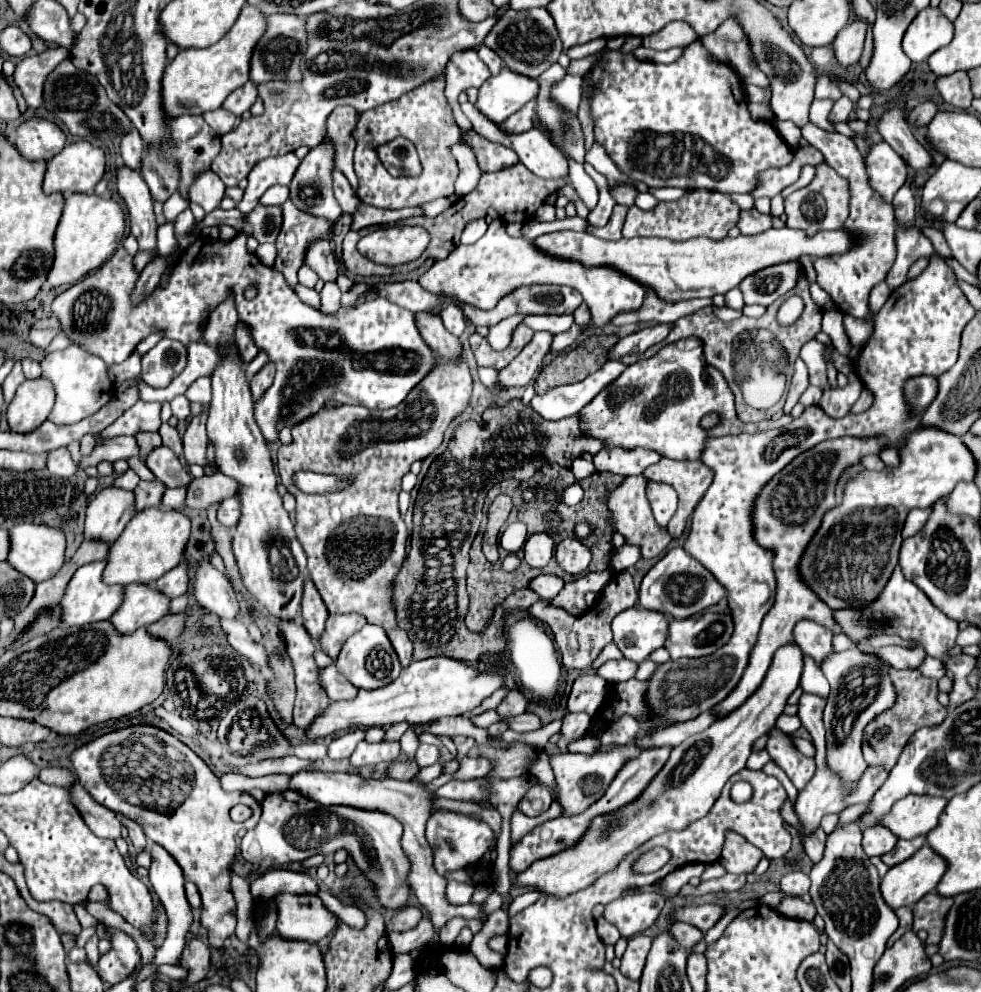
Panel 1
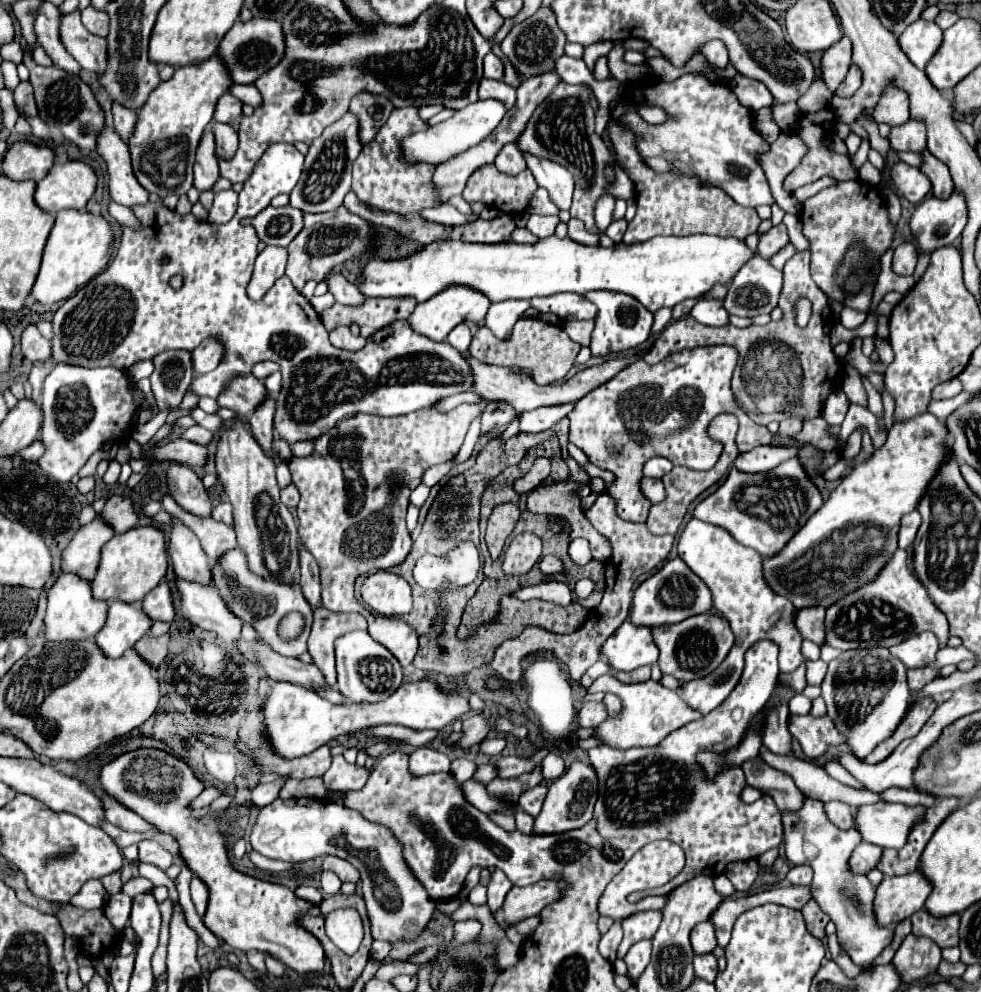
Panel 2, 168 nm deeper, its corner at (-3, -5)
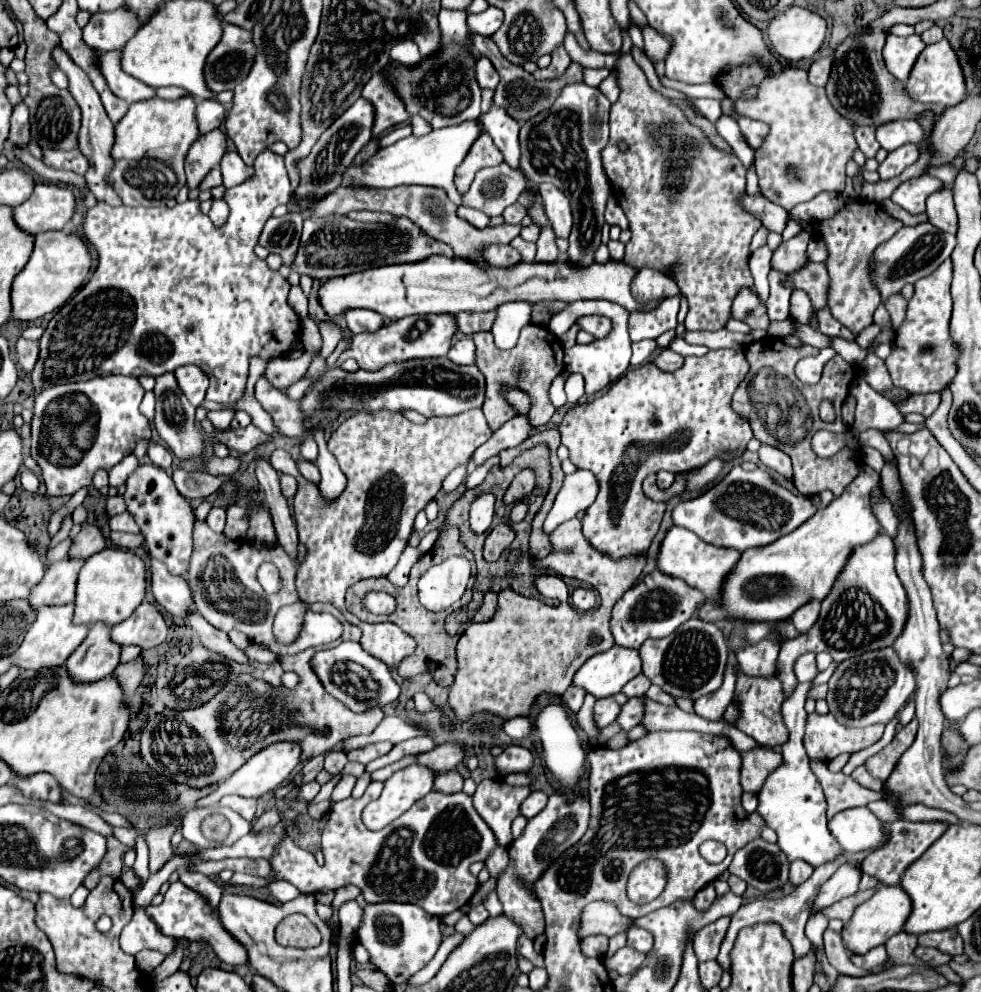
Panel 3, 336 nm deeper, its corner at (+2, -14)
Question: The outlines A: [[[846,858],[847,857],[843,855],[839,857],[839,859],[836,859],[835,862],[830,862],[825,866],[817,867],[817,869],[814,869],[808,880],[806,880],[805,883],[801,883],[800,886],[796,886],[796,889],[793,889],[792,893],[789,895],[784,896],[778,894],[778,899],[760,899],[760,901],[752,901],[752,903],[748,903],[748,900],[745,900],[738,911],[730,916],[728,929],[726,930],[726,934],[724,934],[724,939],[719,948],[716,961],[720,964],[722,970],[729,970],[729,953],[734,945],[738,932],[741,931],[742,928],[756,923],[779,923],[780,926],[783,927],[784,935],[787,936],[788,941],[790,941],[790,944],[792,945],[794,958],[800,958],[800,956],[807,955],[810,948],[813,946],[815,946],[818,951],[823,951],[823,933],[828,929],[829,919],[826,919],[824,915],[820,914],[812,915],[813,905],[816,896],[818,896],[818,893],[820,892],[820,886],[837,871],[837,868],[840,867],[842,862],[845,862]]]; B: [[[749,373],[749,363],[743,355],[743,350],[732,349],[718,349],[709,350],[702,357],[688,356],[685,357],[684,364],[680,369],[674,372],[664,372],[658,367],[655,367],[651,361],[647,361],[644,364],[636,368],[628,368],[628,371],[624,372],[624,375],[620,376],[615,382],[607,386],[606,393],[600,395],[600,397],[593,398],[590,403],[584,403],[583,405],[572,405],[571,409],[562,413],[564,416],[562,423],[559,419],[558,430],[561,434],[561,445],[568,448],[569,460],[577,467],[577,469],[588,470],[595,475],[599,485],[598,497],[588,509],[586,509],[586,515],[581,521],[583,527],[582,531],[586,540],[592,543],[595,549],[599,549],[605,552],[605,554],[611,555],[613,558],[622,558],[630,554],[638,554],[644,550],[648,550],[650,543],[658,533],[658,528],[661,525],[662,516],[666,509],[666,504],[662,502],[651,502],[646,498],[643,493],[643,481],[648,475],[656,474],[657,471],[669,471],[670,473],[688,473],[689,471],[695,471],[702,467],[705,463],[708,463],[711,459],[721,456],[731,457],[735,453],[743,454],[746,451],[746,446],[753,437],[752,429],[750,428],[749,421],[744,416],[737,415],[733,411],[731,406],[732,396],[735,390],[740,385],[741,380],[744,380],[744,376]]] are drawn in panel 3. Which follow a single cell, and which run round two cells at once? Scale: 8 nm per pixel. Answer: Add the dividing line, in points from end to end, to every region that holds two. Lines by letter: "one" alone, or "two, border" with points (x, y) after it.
A: two, border (811, 914), (803, 927), (803, 933), (813, 945)
B: one

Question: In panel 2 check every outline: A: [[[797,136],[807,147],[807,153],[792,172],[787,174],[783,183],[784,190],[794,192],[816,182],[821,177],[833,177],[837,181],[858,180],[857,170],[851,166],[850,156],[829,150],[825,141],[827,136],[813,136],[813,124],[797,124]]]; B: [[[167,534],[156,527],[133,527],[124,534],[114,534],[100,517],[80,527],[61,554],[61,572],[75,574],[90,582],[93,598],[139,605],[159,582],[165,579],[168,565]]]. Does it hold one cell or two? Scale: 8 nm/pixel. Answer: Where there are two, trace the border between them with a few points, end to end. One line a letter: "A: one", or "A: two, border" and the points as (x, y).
A: one
B: two, border (114, 535), (102, 546), (96, 571), (90, 583)

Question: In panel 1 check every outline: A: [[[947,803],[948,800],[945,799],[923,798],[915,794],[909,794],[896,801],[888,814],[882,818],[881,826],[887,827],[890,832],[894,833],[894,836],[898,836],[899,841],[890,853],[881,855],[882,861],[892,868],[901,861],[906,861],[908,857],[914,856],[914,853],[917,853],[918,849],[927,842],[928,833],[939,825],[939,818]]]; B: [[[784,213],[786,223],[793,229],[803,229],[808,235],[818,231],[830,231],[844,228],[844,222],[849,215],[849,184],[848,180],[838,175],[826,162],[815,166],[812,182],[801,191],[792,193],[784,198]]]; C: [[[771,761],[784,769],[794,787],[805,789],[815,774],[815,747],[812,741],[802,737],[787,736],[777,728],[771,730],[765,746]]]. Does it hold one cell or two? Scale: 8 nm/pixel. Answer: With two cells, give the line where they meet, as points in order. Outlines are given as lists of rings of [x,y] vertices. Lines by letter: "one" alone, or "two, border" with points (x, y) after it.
A: two, border (926, 836), (920, 835), (899, 840)
B: one
C: two, border (789, 736), (793, 746), (801, 754), (814, 758)

